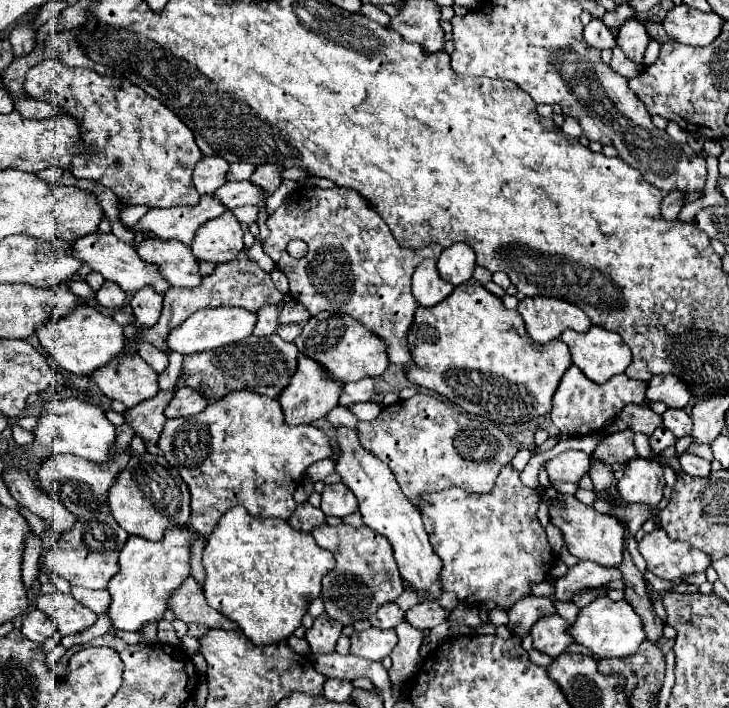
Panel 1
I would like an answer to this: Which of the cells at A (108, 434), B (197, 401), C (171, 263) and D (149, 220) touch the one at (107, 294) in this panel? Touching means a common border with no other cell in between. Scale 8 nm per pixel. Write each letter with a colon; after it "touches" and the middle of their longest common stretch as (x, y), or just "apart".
A: apart
B: apart
C: apart
D: apart

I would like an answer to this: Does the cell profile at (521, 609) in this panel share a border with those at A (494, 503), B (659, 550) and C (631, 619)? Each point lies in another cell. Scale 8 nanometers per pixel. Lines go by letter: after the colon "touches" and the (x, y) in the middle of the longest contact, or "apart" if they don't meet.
A: touches (518, 600)
B: apart
C: apart

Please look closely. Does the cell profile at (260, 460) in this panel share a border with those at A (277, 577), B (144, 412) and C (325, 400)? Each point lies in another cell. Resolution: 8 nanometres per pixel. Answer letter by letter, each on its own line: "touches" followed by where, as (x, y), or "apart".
A: touches (248, 514)
B: touches (159, 436)
C: touches (283, 416)

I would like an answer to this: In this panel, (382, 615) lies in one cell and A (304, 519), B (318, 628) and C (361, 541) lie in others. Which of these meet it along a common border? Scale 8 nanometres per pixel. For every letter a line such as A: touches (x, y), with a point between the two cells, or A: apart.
A: apart
B: apart
C: touches (380, 607)

